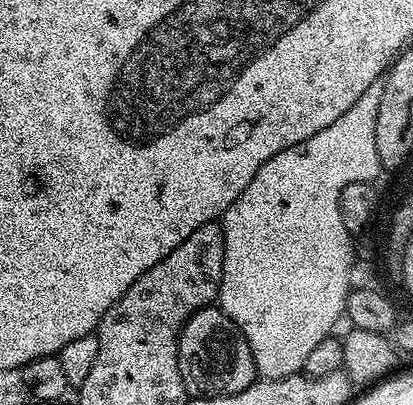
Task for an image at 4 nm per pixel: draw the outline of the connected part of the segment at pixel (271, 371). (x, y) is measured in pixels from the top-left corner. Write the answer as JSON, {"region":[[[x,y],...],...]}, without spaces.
{"region":[[[382,81],[369,84],[369,88],[365,88],[365,92],[361,92],[357,104],[353,104],[353,108],[349,108],[349,112],[337,116],[337,120],[333,120],[333,124],[329,124],[329,128],[321,128],[321,132],[317,132],[317,136],[309,136],[309,140],[301,140],[301,144],[293,144],[293,148],[285,148],[281,152],[277,152],[277,156],[265,160],[265,164],[261,164],[261,168],[257,168],[257,176],[253,176],[253,180],[249,180],[245,192],[241,192],[241,196],[237,196],[237,200],[233,200],[233,204],[223,213],[221,225],[225,240],[225,260],[223,261],[223,275],[221,276],[217,305],[245,336],[245,340],[253,352],[255,373],[260,379],[288,378],[290,374],[300,373],[305,360],[309,360],[309,352],[313,352],[313,348],[317,348],[317,344],[321,344],[326,338],[332,337],[336,333],[335,325],[338,324],[339,318],[341,322],[344,317],[347,296],[352,291],[352,288],[347,284],[347,274],[357,257],[357,251],[351,247],[353,235],[349,232],[349,228],[345,228],[345,223],[341,221],[341,192],[345,192],[345,188],[349,188],[349,184],[374,183],[375,177],[381,174],[379,157],[377,156],[377,108],[381,104],[382,91]]]}

